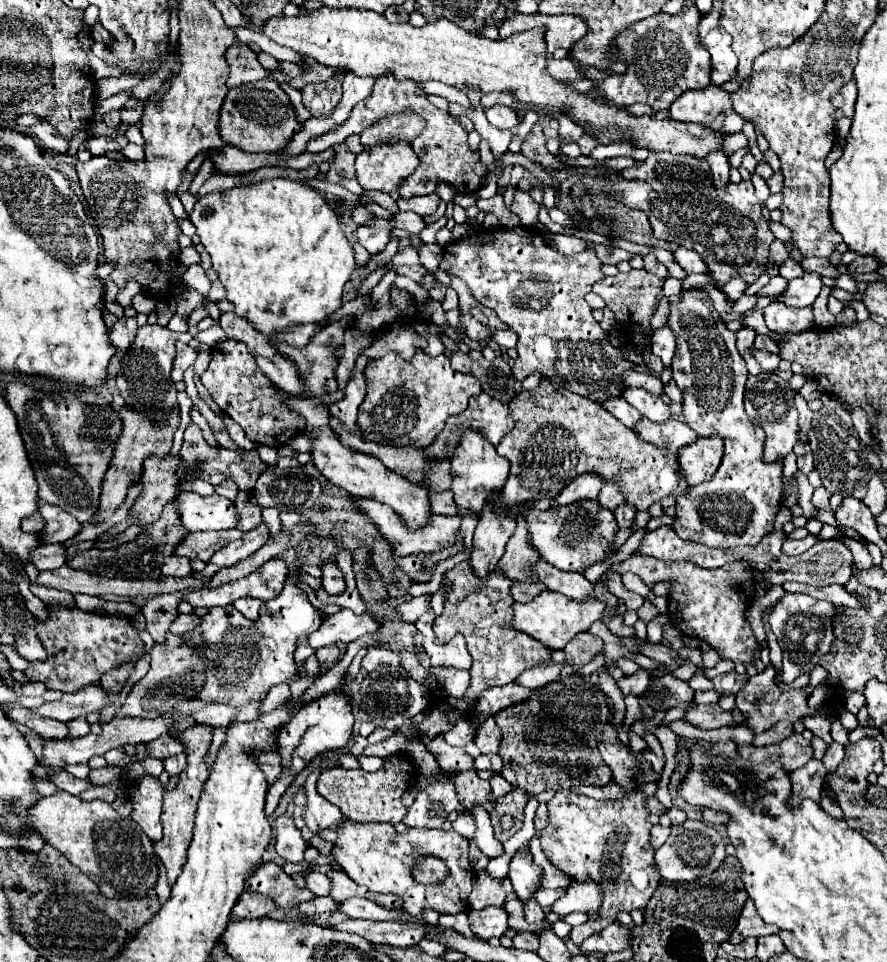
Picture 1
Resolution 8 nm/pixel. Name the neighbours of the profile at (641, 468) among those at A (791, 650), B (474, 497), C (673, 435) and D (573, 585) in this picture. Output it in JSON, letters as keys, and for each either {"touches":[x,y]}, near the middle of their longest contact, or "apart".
{"A":"apart","B":{"touches":[509,467]},"C":{"touches":[654,445]},"D":"apart"}

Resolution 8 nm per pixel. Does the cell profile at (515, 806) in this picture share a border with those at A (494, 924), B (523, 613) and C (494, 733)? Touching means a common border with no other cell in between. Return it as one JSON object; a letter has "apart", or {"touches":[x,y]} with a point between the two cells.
{"A":"apart","B":"apart","C":"apart"}

